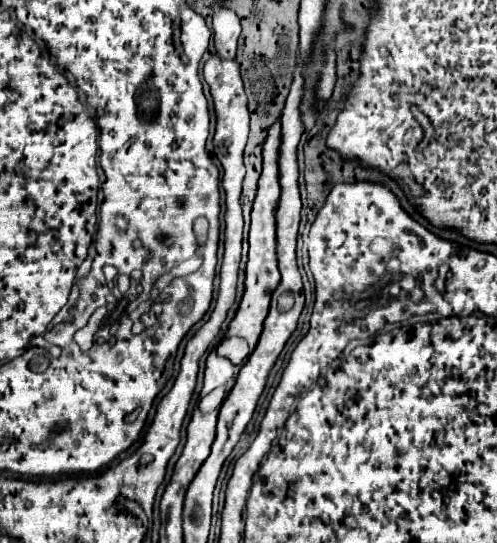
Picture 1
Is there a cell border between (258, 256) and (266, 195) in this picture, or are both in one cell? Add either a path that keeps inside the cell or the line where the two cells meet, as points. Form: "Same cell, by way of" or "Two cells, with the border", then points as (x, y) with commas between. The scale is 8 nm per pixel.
Same cell, by way of (258, 226)

